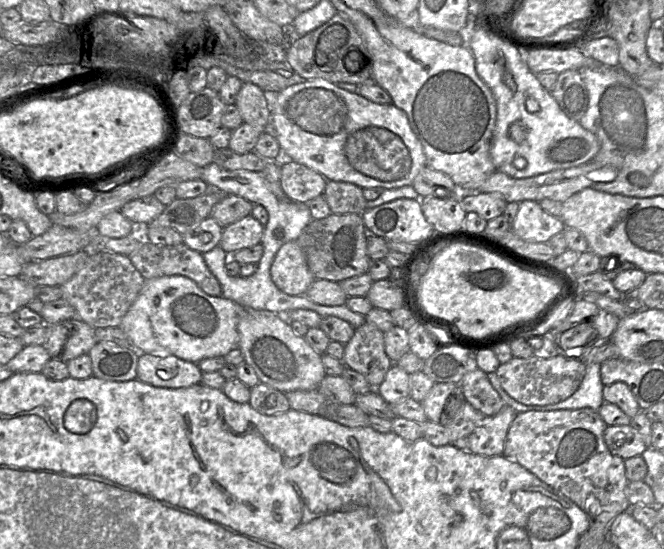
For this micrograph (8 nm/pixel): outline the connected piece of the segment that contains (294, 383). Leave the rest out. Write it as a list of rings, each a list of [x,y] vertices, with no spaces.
[[[247,309],[246,315],[238,323],[239,348],[244,361],[256,372],[261,383],[265,383],[283,393],[296,390],[317,390],[326,376],[321,355],[318,354],[302,337],[295,334],[290,322],[281,319],[277,314],[268,310]]]

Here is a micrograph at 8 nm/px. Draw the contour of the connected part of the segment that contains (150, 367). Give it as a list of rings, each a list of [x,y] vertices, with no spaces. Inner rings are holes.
[[[139,353],[137,379],[156,387],[183,388],[201,383],[198,363],[174,355]]]

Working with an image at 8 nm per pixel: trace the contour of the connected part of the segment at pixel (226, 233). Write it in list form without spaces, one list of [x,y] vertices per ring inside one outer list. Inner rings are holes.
[[[251,214],[223,228],[219,245],[230,255],[261,243],[264,226]]]

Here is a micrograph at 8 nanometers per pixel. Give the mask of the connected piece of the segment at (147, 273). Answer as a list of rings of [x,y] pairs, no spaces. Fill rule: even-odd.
[[[142,239],[140,246],[129,255],[129,258],[144,279],[182,275],[193,280],[206,294],[214,297],[222,295],[221,285],[207,267],[202,254],[190,249],[184,243],[176,246],[164,246]]]

